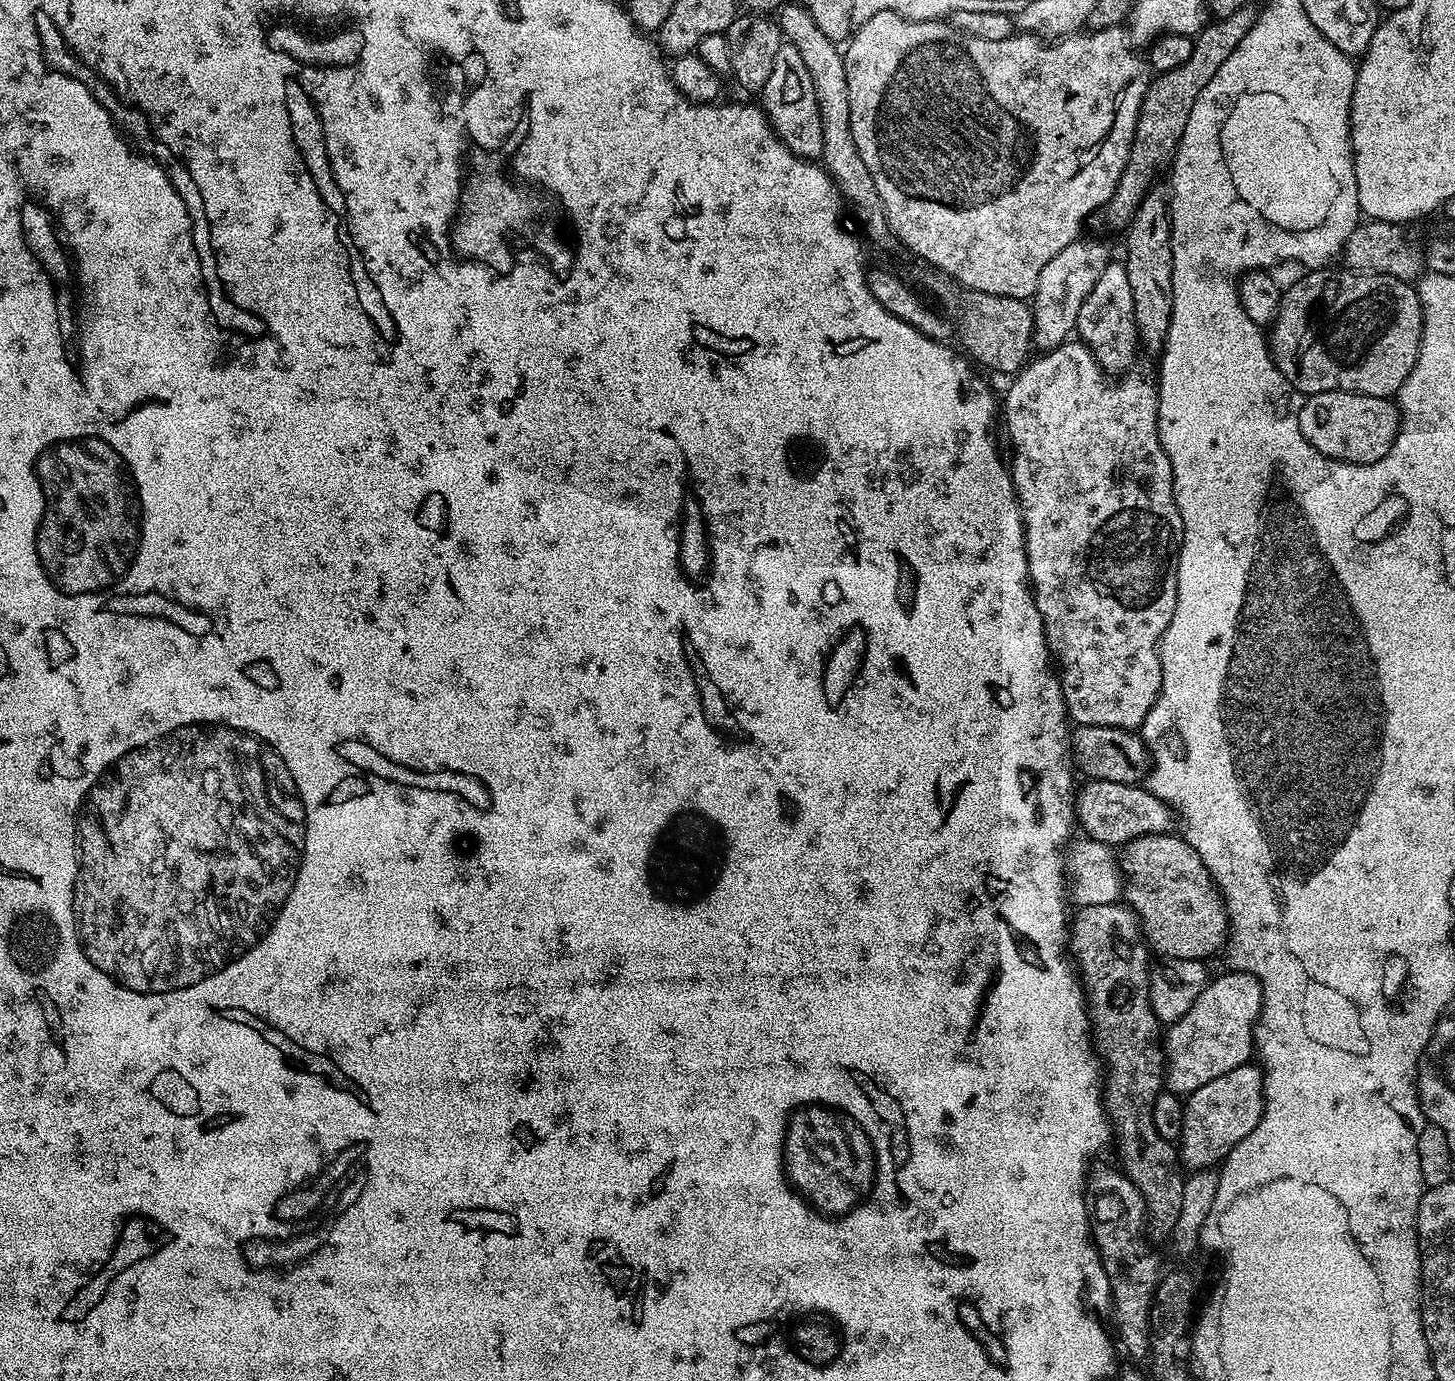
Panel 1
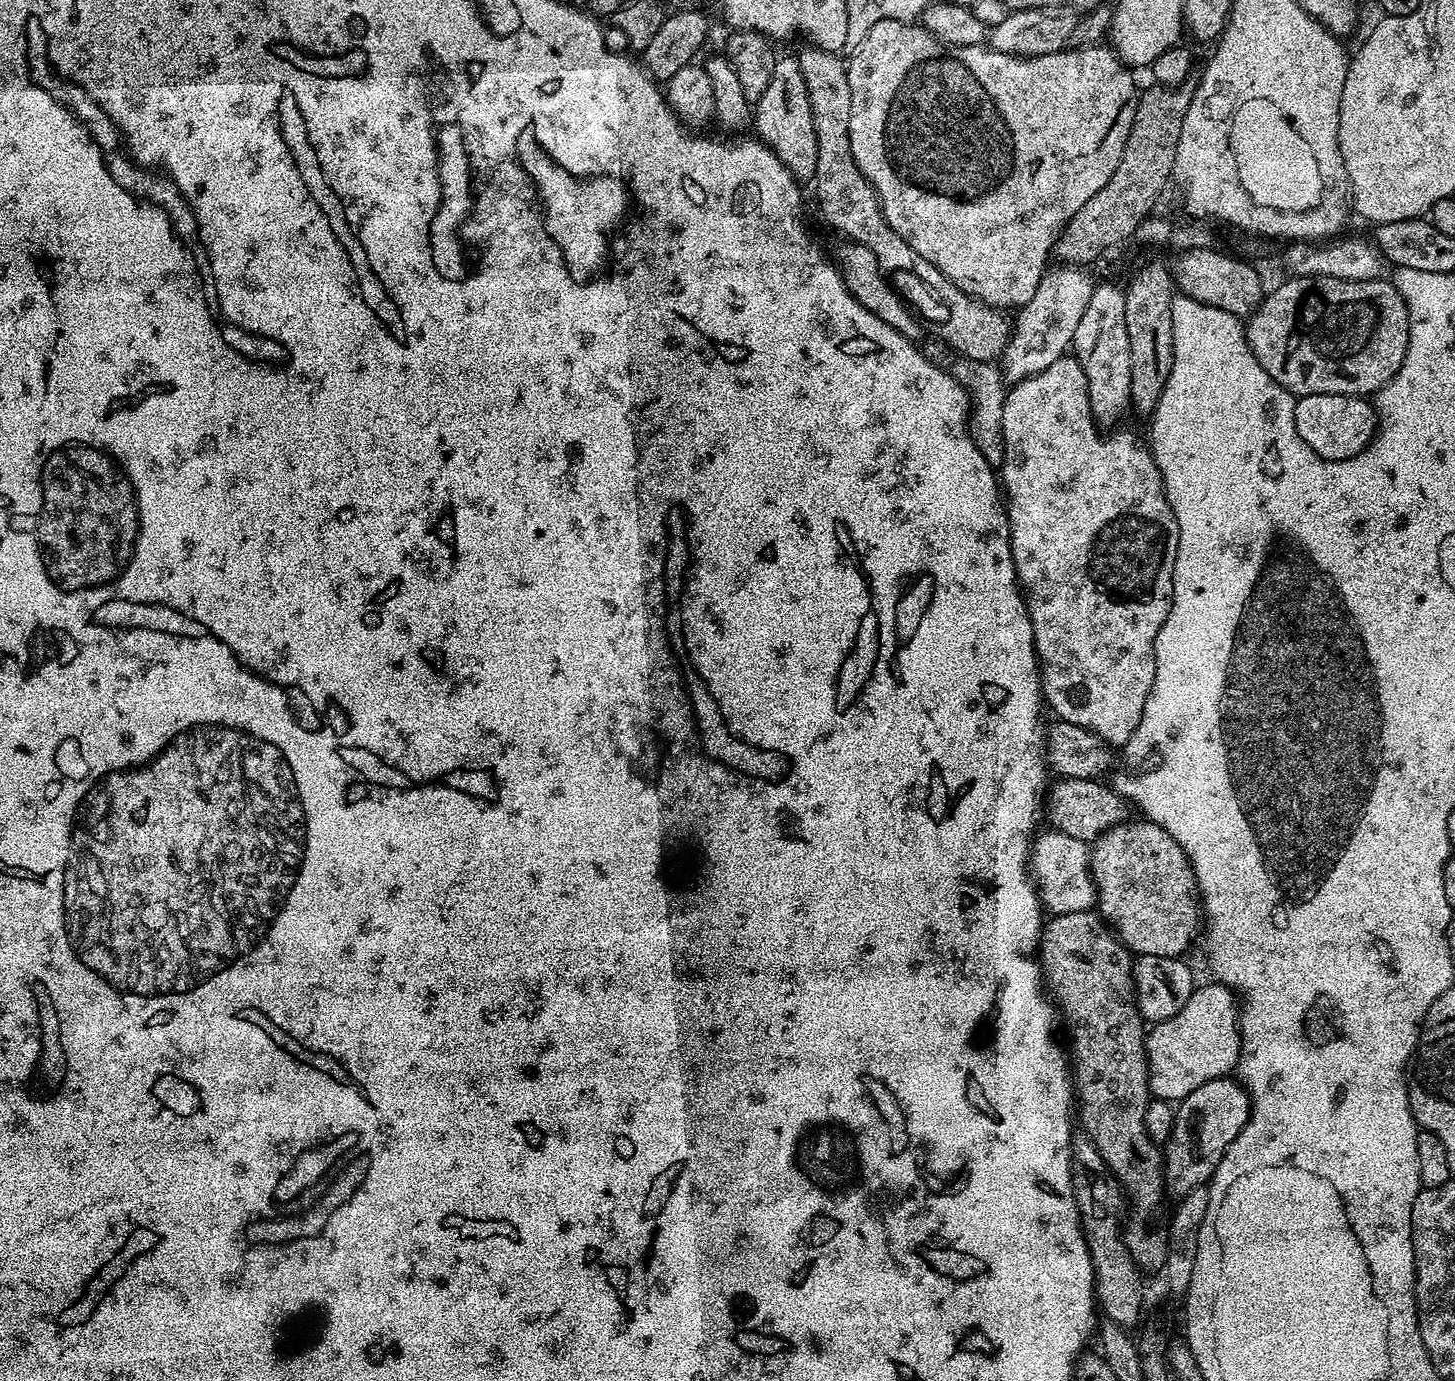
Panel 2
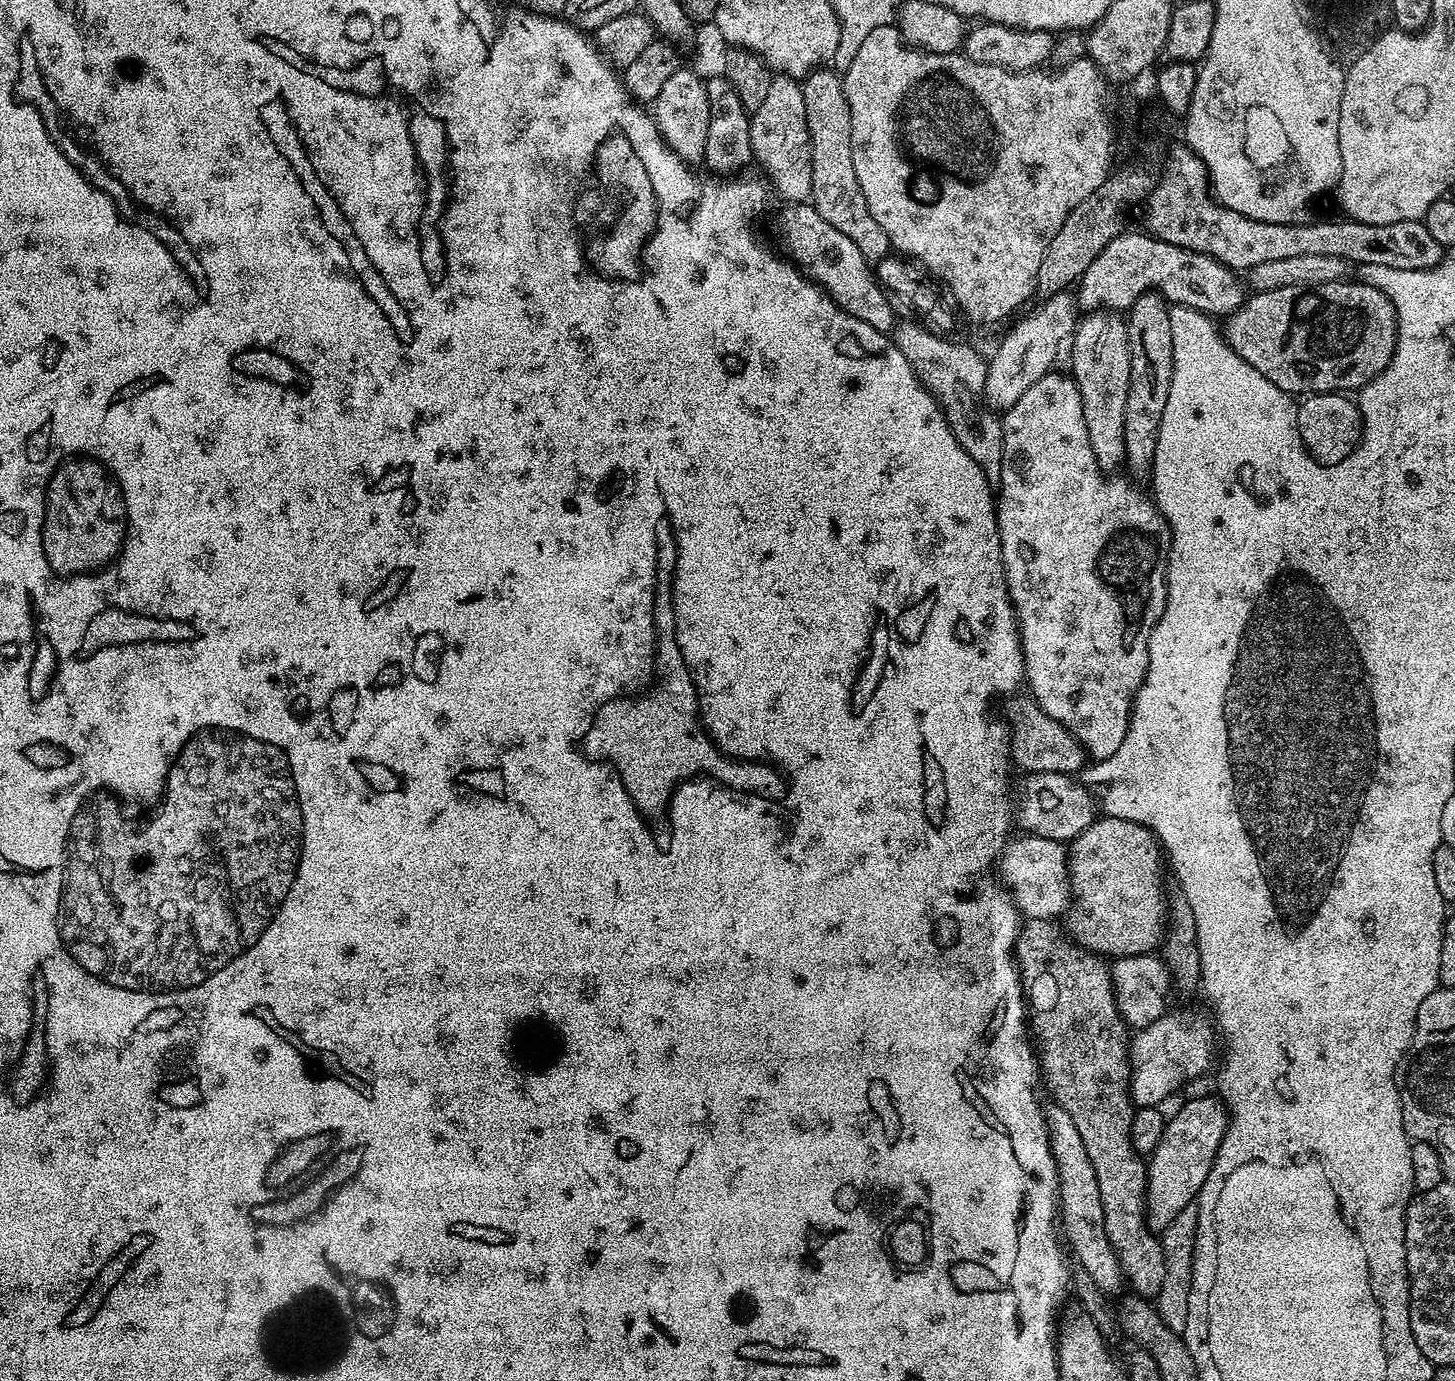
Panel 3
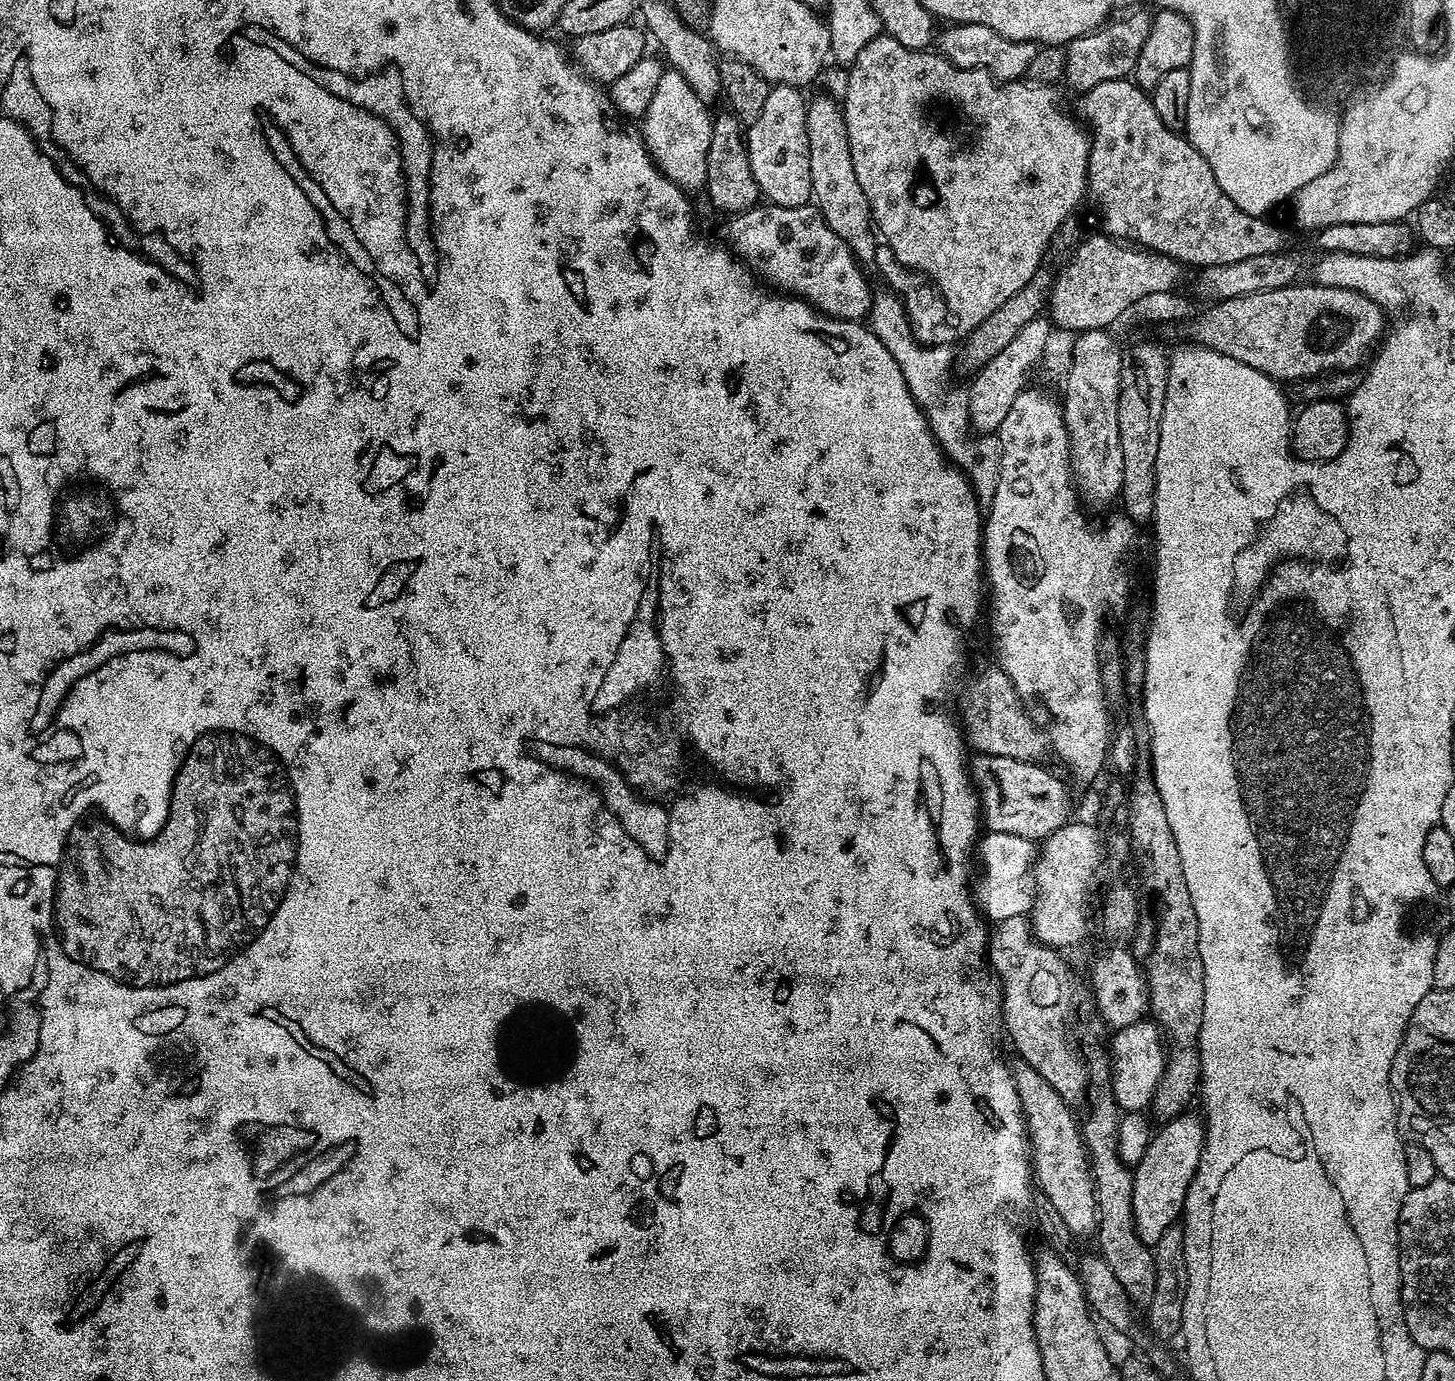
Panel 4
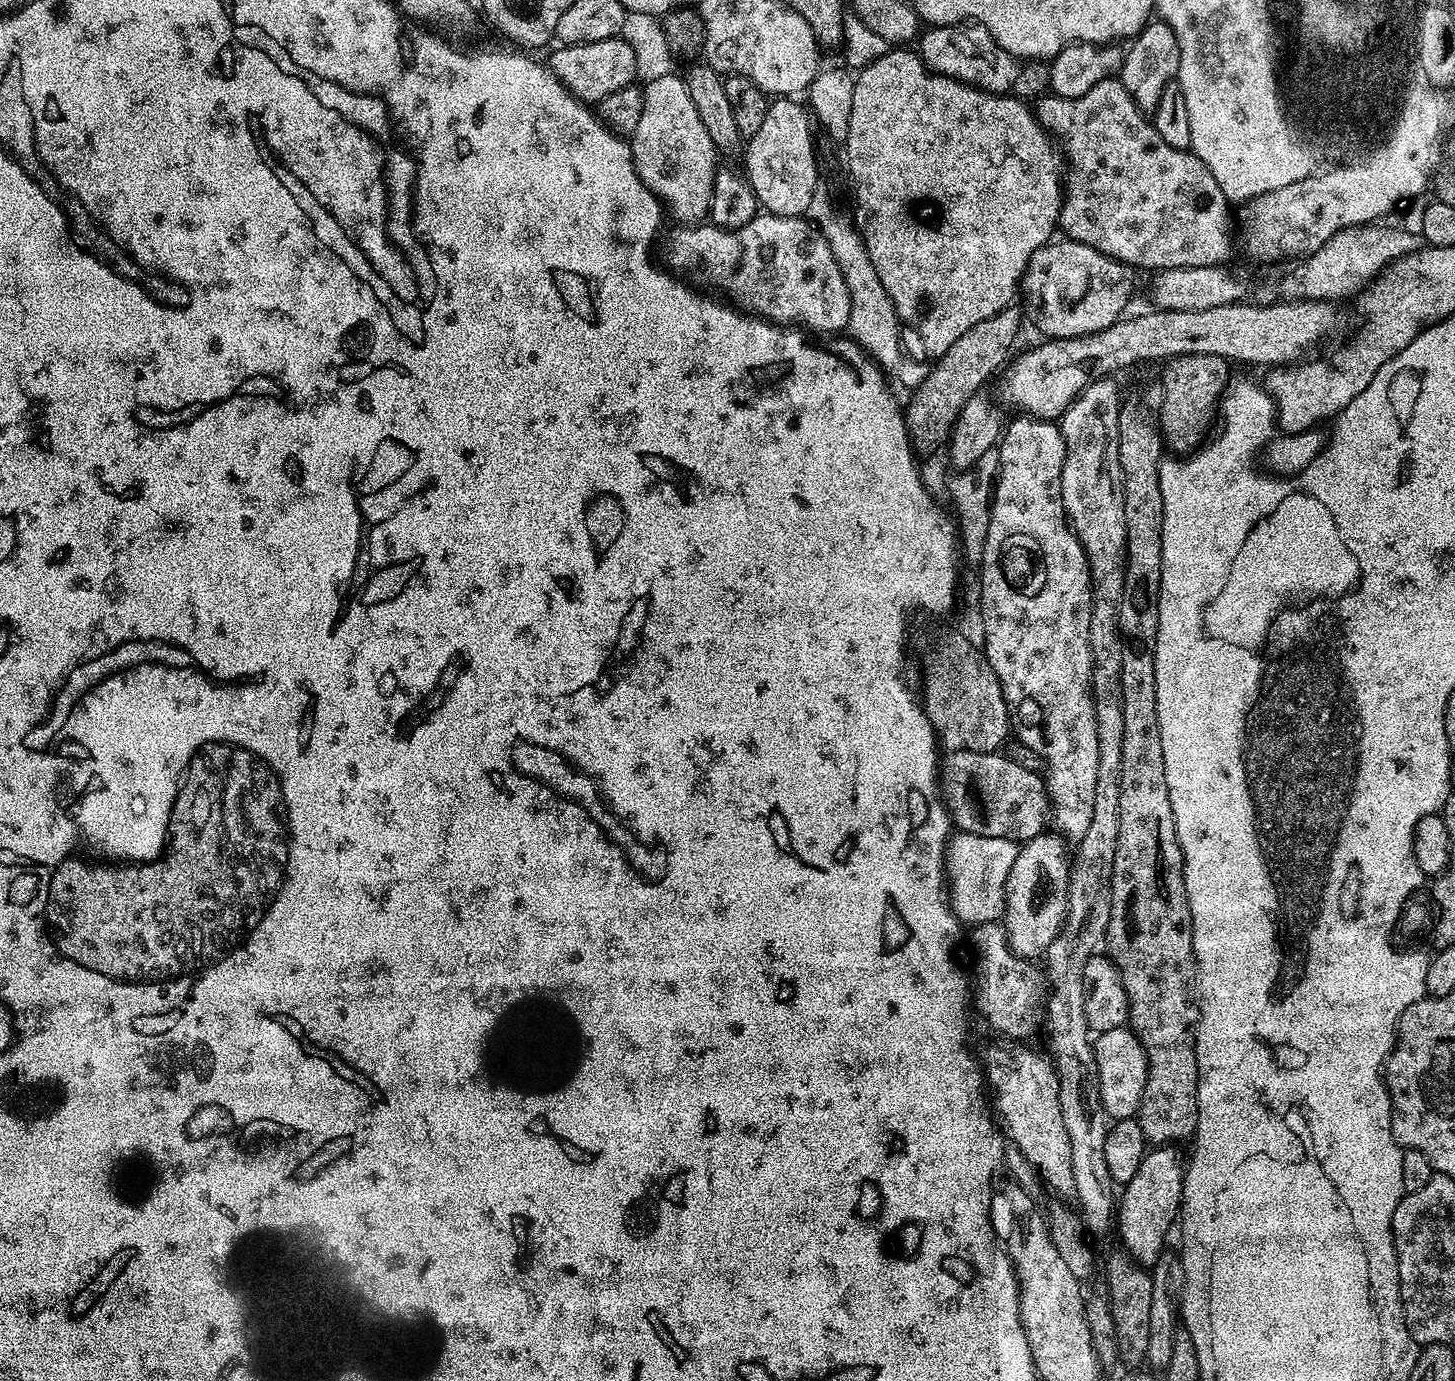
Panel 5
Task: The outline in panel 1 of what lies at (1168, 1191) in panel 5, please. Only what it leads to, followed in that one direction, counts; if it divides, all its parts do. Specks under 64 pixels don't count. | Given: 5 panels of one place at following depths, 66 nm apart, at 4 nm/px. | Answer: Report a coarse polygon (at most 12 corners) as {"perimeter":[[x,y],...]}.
{"perimeter":[[1249,1062],[1182,1104],[1178,1151],[1211,1169],[1258,1126],[1264,1072]]}

